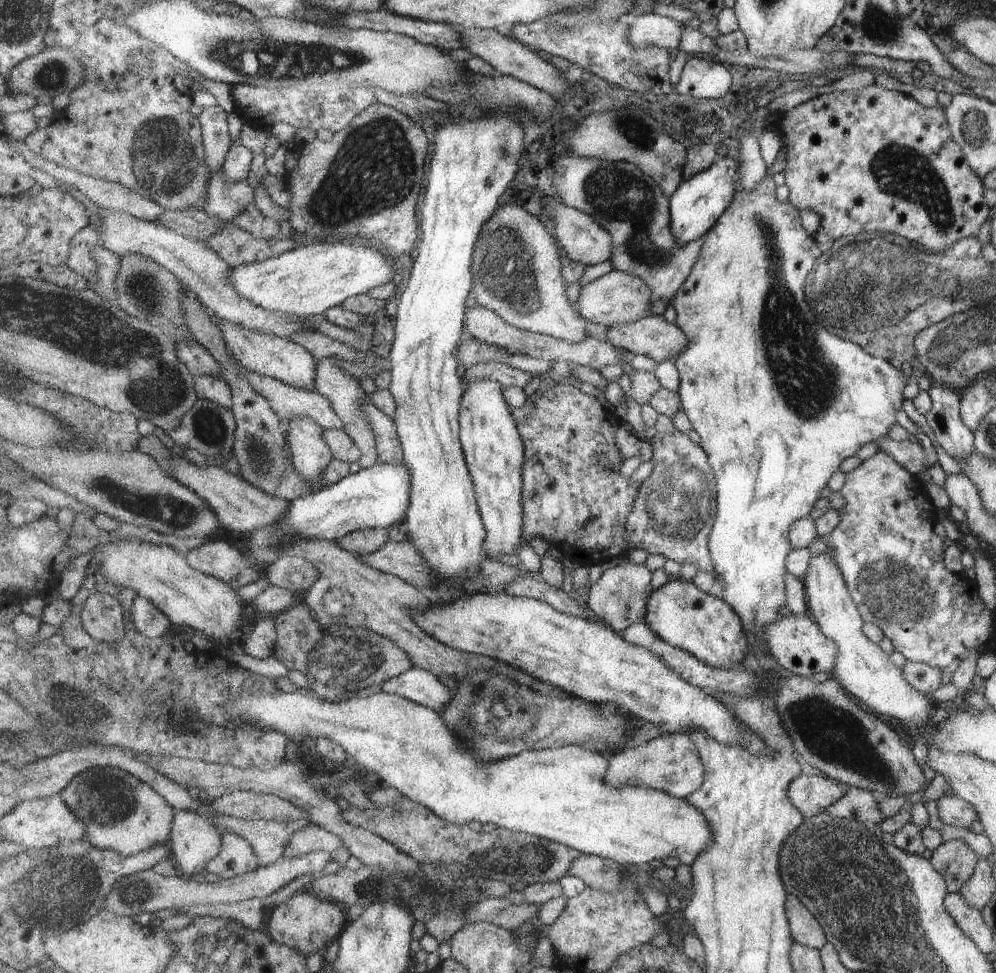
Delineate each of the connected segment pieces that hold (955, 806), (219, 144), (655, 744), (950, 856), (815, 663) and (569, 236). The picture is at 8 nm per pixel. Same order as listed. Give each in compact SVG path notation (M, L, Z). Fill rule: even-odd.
M955 795L942 797L936 802L936 806L938 818L944 824L969 829L973 822L978 821L976 808Z
M202 106L201 122L205 133L205 152L206 152L206 166L210 170L210 178L217 172L223 170L224 164L227 162L228 156L232 150L233 142L230 135L233 133L228 124L227 113L222 106Z
M684 733L665 735L642 746L626 747L611 756L610 776L606 776L606 782L612 788L626 788L626 786L654 788L679 799L688 799L688 796L697 792L704 783L704 763L697 752L692 735Z
M962 840L943 841L932 854L931 864L942 876L947 893L956 893L970 880L976 867L976 854Z
M783 616L776 622L770 622L764 626L766 636L766 650L774 660L794 675L805 678L813 678L819 672L826 672L831 675L836 660L836 644L826 638L814 621L806 616Z
M556 194L550 198L545 198L543 204L546 210L550 212L550 218L555 222L555 237L560 247L564 248L566 255L572 261L581 263L585 267L611 262L614 258L612 234L594 216L577 210L565 202L556 202L554 198L558 199Z

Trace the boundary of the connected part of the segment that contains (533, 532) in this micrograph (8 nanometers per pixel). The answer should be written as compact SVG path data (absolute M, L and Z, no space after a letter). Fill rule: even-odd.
M559 384L546 394L537 392L522 409L511 408L520 436L524 440L526 465L524 468L524 540L544 538L562 551L562 555L578 566L608 564L616 558L626 557L632 550L626 538L629 517L640 495L640 486L632 484L622 472L622 452L616 446L616 434L623 427L620 418L614 428L614 414L606 410L600 398L584 394L571 384ZM610 460L616 462L612 468Z

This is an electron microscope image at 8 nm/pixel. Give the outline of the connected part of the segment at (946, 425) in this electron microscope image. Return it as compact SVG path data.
M933 385L929 390L932 402L927 424L936 441L954 460L968 458L974 449L974 436L962 423L959 414L960 396L950 388Z

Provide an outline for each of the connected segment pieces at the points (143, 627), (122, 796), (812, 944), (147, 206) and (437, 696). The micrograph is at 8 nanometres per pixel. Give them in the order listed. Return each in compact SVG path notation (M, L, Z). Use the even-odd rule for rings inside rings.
M139 596L134 604L134 622L138 630L148 638L164 637L173 624L156 604L152 604L148 598L142 596Z
M117 767L92 768L74 778L63 800L87 825L88 841L123 856L137 856L167 844L172 838L177 809L150 784Z
M788 894L785 912L792 939L796 943L818 951L827 944L822 926L794 894Z
M29 147L26 148L26 158L28 158L28 162L30 162L30 164L34 164L34 167L41 169L43 172L45 171L46 173L49 173L60 183L72 185L73 187L78 188L82 193L86 194L92 201L94 201L94 203L98 204L99 207L106 208L106 210L126 212L126 214L154 223L160 223L162 216L166 214L166 210L160 206L158 202L154 202L154 200L150 200L150 198L146 198L146 196L141 196L118 182L109 182L102 178L87 176L86 174L82 174L82 172L59 166L56 162L44 160L40 154L36 154L36 152L33 152Z
M416 667L398 678L388 680L382 688L386 693L404 696L441 714L454 698L452 690L432 672Z

